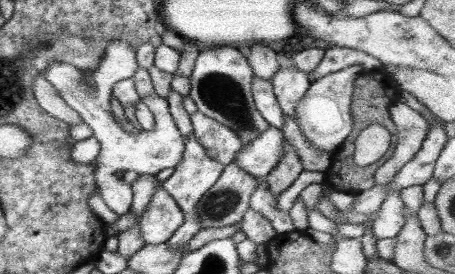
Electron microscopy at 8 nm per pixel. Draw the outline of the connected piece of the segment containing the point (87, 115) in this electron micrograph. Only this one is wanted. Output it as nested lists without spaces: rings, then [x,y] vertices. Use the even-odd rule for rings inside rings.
[[[116,40],[104,53],[100,66],[90,71],[90,74],[70,63],[52,62],[48,63],[43,75],[67,105],[80,114],[82,121],[92,129],[93,136],[100,142],[100,155],[93,162],[97,189],[106,205],[119,216],[131,211],[133,189],[131,184],[117,176],[117,171],[135,171],[156,176],[162,169],[175,168],[182,161],[185,151],[185,140],[171,116],[169,103],[156,93],[141,99],[154,115],[154,127],[150,131],[129,134],[115,122],[110,110],[112,89],[118,81],[133,78],[138,67],[134,46],[126,40]]]

